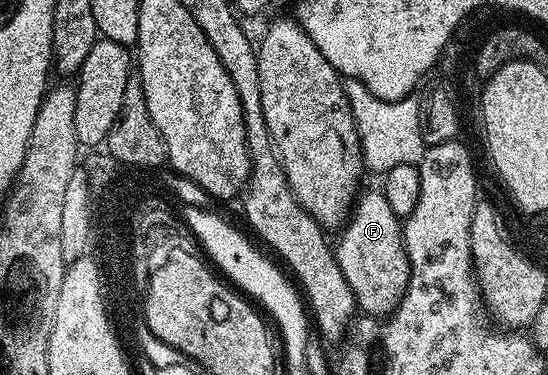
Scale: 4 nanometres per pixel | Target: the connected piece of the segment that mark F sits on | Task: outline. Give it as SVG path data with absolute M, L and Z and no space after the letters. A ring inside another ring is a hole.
M383 190L366 191L357 198L346 222L339 228L340 240L335 240L334 250L342 277L346 277L346 285L350 285L356 298L357 308L365 315L387 317L406 293L410 265L404 248L401 216L390 209Z

